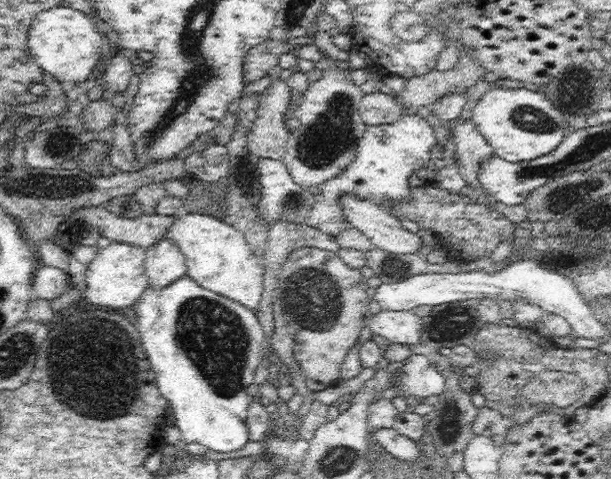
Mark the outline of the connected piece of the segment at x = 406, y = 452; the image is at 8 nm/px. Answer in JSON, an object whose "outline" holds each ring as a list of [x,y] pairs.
{"outline":[[[393,427],[374,430],[371,439],[383,450],[404,461],[416,461],[421,455],[416,441],[398,433]]]}

